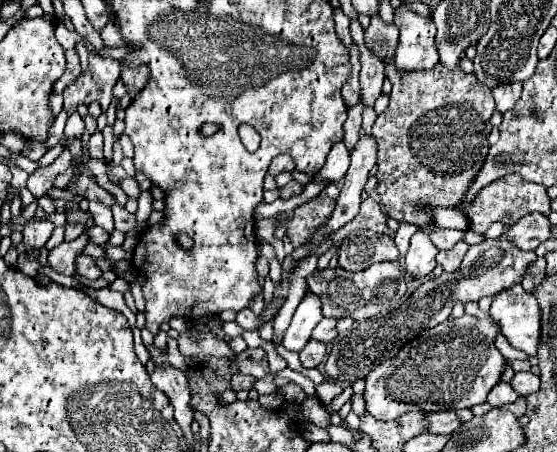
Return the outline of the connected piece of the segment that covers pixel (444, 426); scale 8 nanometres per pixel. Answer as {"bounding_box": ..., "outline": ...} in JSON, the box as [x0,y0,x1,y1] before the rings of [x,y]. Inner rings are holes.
{"bounding_box":[427,410,461,434],"outline":[[[453,410],[427,414],[427,422],[429,422],[429,432],[433,434],[453,434],[461,426],[461,420]]]}

